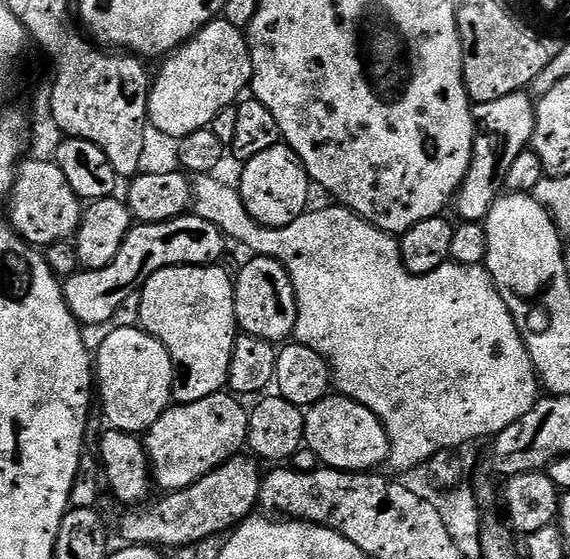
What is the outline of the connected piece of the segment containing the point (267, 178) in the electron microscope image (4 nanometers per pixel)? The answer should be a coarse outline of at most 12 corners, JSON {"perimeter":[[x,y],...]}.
{"perimeter":[[288,146],[247,160],[250,217],[285,227],[309,210],[308,170]]}

